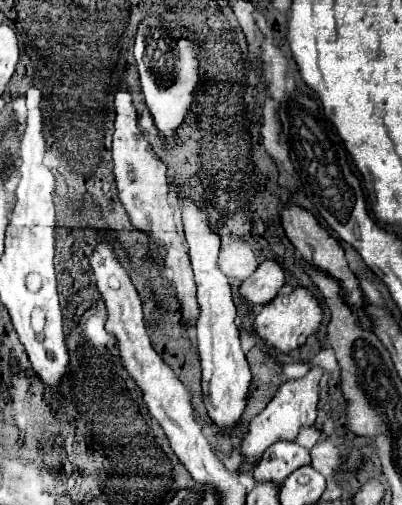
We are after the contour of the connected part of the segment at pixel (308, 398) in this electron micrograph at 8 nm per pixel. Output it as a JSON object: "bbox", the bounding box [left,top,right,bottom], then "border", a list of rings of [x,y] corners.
{"bbox":[240,367,322,473],"border":[[[312,367],[308,371],[306,377],[296,379],[296,381],[286,381],[278,393],[274,395],[274,399],[268,403],[268,407],[250,421],[246,435],[242,437],[240,443],[240,455],[242,455],[242,465],[240,465],[240,473],[246,473],[250,469],[254,469],[262,457],[262,453],[278,441],[296,441],[300,429],[304,425],[314,425],[316,421],[316,405],[318,405],[318,383],[322,377],[322,369],[320,367]]]}

